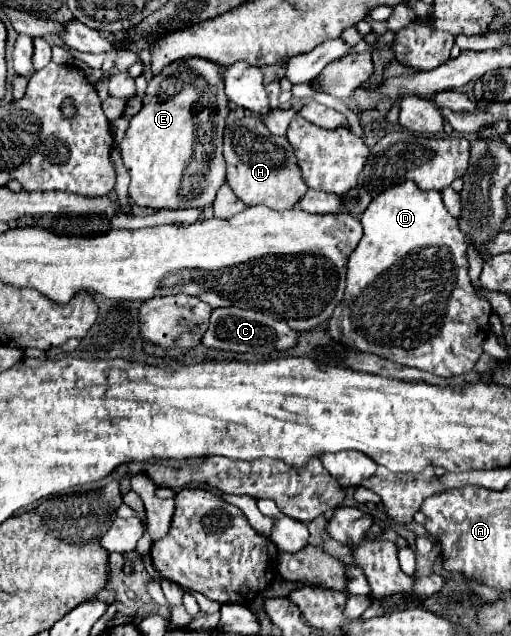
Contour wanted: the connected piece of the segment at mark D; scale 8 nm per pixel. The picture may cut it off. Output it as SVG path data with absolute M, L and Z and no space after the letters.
M405 181L373 199L361 215L361 225L365 235L349 255L345 295L327 321L327 335L357 351L363 349L365 353L439 377L455 377L471 371L483 355L483 341L491 333L491 305L479 299L471 285L467 243L463 233L459 233L457 219L445 209L441 193L421 193L419 187Z

